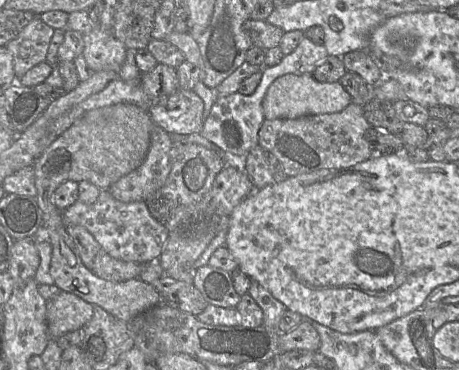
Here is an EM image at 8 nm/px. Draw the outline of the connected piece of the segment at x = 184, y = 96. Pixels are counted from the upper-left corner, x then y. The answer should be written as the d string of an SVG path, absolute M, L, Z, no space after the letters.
M177 88L171 94L154 102L148 113L153 123L169 134L201 134L204 103L193 91Z

